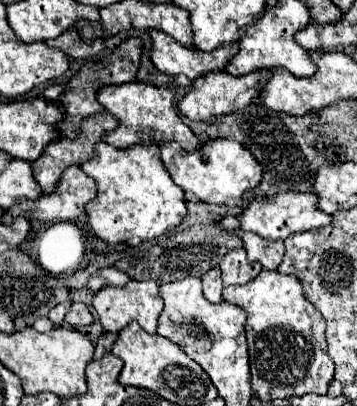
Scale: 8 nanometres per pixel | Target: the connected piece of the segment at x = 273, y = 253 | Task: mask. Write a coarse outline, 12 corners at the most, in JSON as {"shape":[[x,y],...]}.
{"shape":[[218,216],[216,226],[242,238],[250,262],[276,270],[284,258],[284,242],[270,242],[238,228],[230,230]]}

